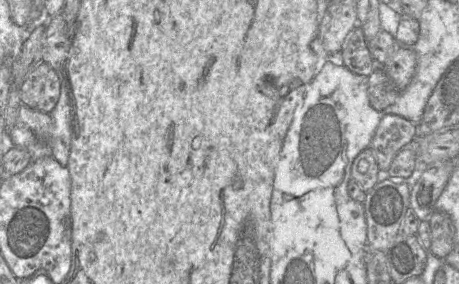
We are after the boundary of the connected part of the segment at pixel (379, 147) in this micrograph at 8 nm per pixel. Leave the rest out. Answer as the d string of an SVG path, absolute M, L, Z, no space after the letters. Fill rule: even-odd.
M387 114L381 119L369 146L379 170L387 171L401 149L415 148L416 127L399 115Z

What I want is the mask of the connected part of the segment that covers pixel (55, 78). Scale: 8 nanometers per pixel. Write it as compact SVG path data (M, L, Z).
M41 61L20 85L22 105L44 113L56 106L61 90L61 74Z

